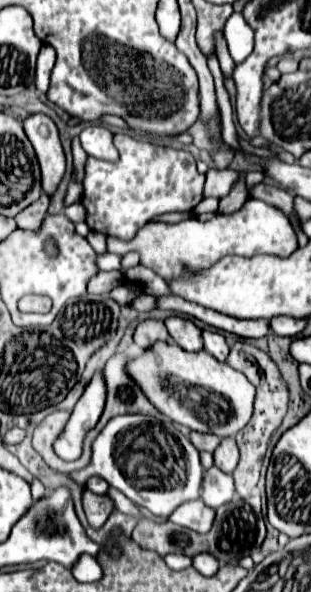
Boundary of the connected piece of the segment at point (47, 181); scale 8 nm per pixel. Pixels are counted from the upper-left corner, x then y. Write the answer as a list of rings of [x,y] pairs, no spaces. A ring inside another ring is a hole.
[[[31,115],[23,121],[25,133],[37,151],[41,165],[41,183],[43,191],[51,197],[55,195],[63,175],[65,175],[65,155],[59,141],[55,123],[47,115]]]

